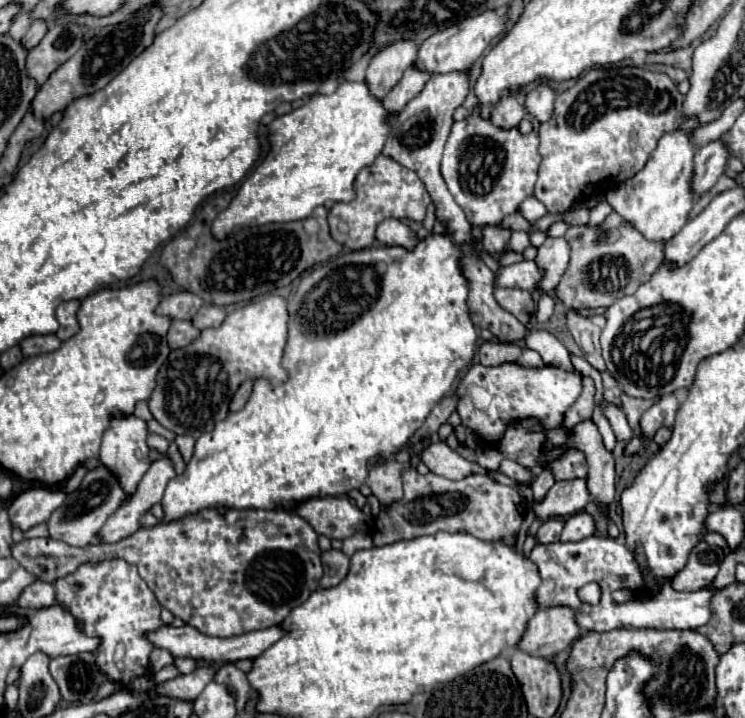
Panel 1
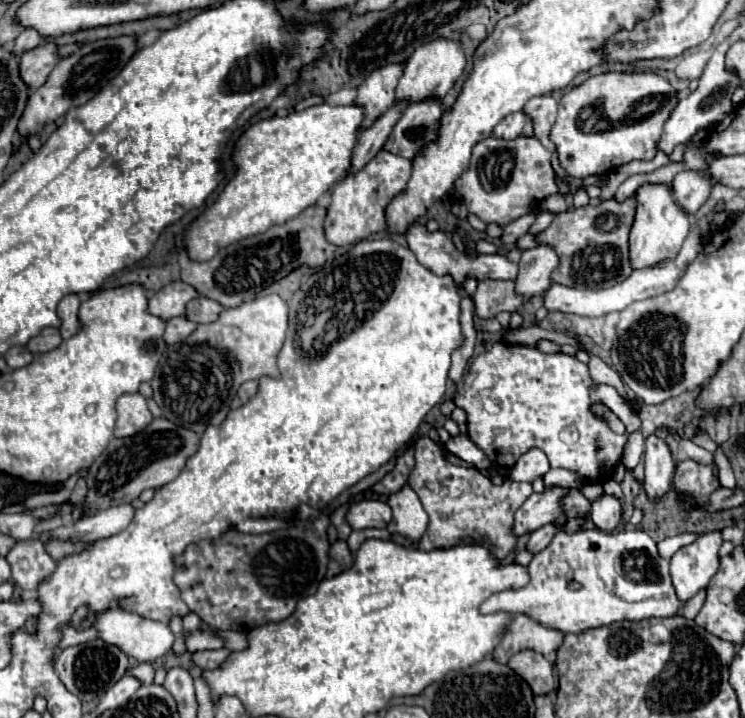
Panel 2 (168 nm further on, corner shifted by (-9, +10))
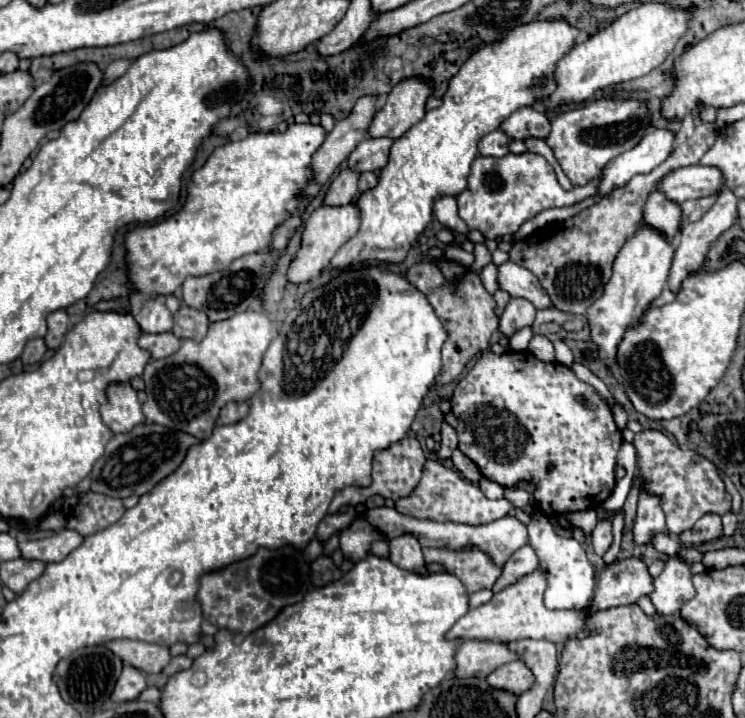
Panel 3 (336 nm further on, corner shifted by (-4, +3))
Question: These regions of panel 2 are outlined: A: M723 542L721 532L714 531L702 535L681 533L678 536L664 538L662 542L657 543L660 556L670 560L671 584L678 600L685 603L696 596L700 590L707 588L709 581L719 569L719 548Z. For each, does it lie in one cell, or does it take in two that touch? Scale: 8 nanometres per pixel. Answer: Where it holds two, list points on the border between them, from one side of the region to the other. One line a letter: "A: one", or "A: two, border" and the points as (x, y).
A: two, border (697, 534), (683, 545), (670, 559)

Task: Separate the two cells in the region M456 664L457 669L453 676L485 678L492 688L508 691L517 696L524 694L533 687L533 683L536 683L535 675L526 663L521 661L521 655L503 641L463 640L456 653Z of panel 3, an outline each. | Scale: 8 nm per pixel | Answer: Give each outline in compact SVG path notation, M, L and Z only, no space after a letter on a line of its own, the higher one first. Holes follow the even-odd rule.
M480 639L463 640L456 653L457 677L485 678L505 663L521 660L521 655L513 651L507 642Z
M521 660L497 667L491 675L485 677L485 680L492 688L508 691L517 696L524 694L533 687L533 683L536 683L532 670L529 670L526 663Z

